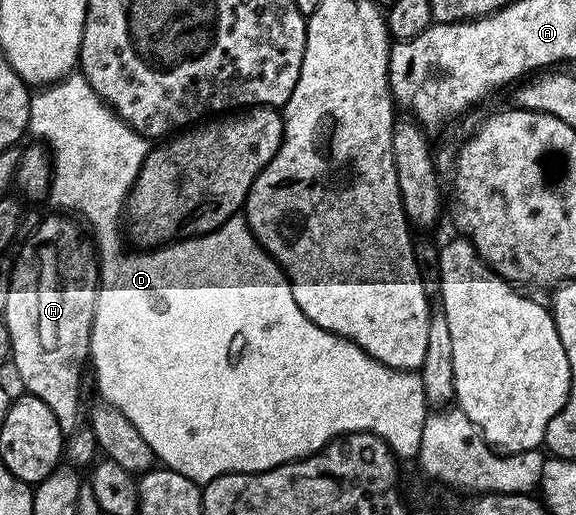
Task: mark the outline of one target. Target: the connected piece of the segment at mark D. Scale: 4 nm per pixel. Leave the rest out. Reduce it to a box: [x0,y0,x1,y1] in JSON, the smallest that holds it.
[28,71,430,483]

